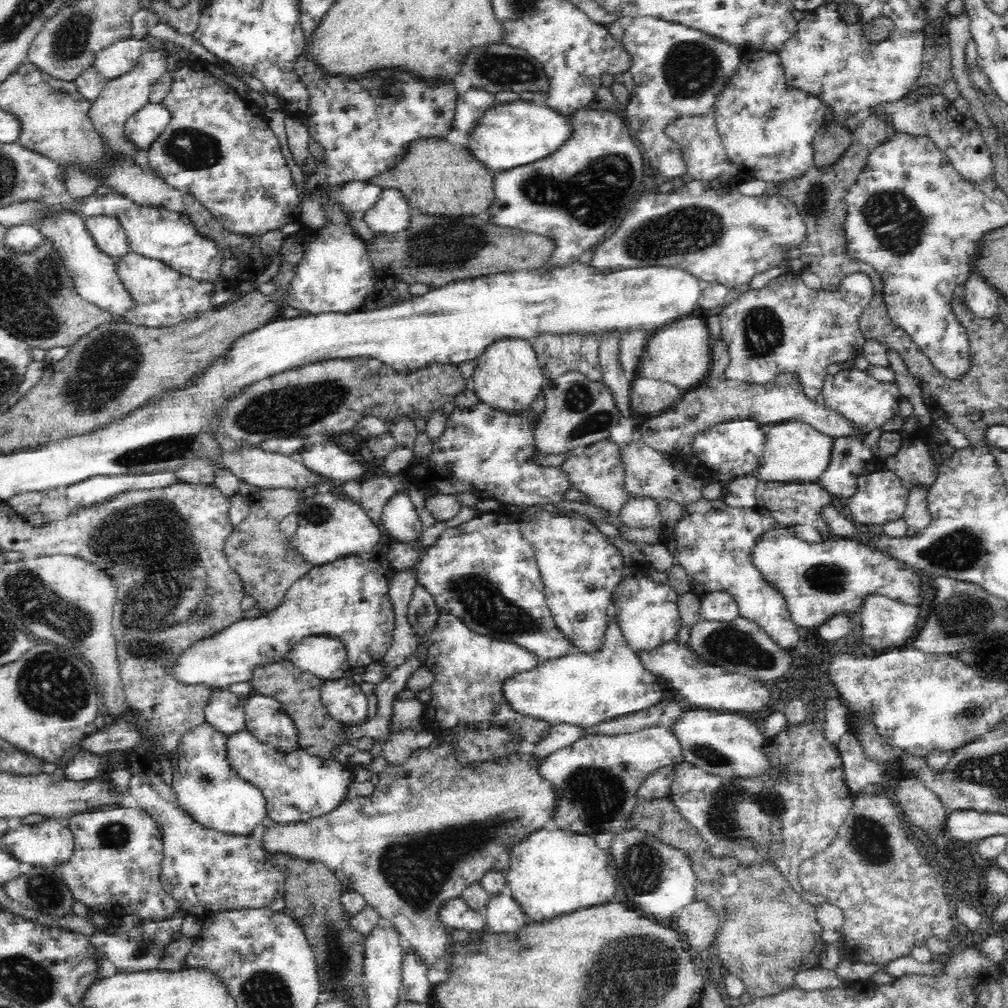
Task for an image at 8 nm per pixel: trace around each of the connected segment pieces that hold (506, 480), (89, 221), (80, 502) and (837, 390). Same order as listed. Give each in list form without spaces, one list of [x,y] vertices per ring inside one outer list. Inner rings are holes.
[[[478,401],[470,406],[454,407],[446,415],[445,425],[440,433],[431,442],[430,454],[414,455],[409,466],[402,473],[405,477],[412,476],[416,486],[426,488],[426,491],[440,494],[474,494],[479,500],[492,498],[503,506],[520,508],[535,504],[562,504],[568,498],[568,492],[574,489],[572,475],[562,467],[550,466],[538,462],[540,456],[548,456],[548,451],[542,451],[536,445],[536,428],[540,424],[540,415],[534,414],[528,403],[517,411],[498,409],[484,401]]]
[[[85,216],[85,224],[98,248],[112,258],[129,251],[128,238],[122,222],[116,216]]]
[[[135,472],[128,475],[94,475],[63,489],[70,508],[106,502],[118,491],[157,487],[177,482],[173,472]]]
[[[854,367],[840,370],[834,376],[828,374],[820,399],[826,403],[826,407],[838,409],[846,418],[852,419],[862,429],[870,432],[874,428],[882,427],[886,420],[897,414],[902,397],[896,381],[878,381],[872,375]]]

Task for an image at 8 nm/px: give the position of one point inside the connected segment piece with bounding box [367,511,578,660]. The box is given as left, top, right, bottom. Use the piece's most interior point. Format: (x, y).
(483, 570)

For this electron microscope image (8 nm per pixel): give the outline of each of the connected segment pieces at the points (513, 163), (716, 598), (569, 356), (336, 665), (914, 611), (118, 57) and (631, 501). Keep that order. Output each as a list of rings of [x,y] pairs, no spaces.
[[[518,99],[511,102],[495,101],[471,124],[466,133],[467,152],[487,169],[507,171],[530,164],[554,152],[569,135],[564,116],[551,108],[538,106],[533,101]]]
[[[717,590],[705,594],[701,599],[700,614],[706,620],[732,620],[739,617],[738,601],[726,590]]]
[[[570,329],[569,331],[540,331],[536,336],[529,338],[534,350],[538,353],[538,362],[542,365],[542,372],[549,380],[554,380],[562,373],[580,370],[588,377],[596,380],[603,378],[599,363],[599,336],[594,331]]]
[[[310,636],[298,642],[287,654],[285,662],[311,672],[320,680],[346,680],[352,668],[344,645],[336,638],[324,636]]]
[[[868,596],[862,608],[862,638],[876,650],[902,647],[920,630],[922,608],[884,596]]]
[[[136,38],[117,40],[98,52],[94,67],[107,79],[130,72],[139,60],[144,42]]]
[[[640,495],[628,497],[619,508],[617,516],[622,526],[648,528],[659,523],[658,498]]]

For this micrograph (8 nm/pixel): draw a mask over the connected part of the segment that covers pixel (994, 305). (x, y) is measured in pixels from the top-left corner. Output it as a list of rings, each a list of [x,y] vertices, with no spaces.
[[[971,275],[963,286],[966,304],[977,317],[992,319],[999,313],[1000,298],[982,277]]]

